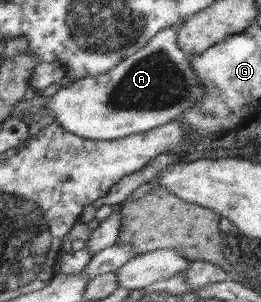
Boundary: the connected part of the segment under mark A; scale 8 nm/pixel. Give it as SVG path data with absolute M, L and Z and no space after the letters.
M178 27L160 31L135 55L119 63L114 69L99 76L87 76L63 86L51 97L38 99L37 107L48 107L55 112L54 122L71 133L87 139L114 140L134 133L149 132L150 129L171 123L179 115L195 107L206 96L206 87L191 66L191 58L178 44Z

